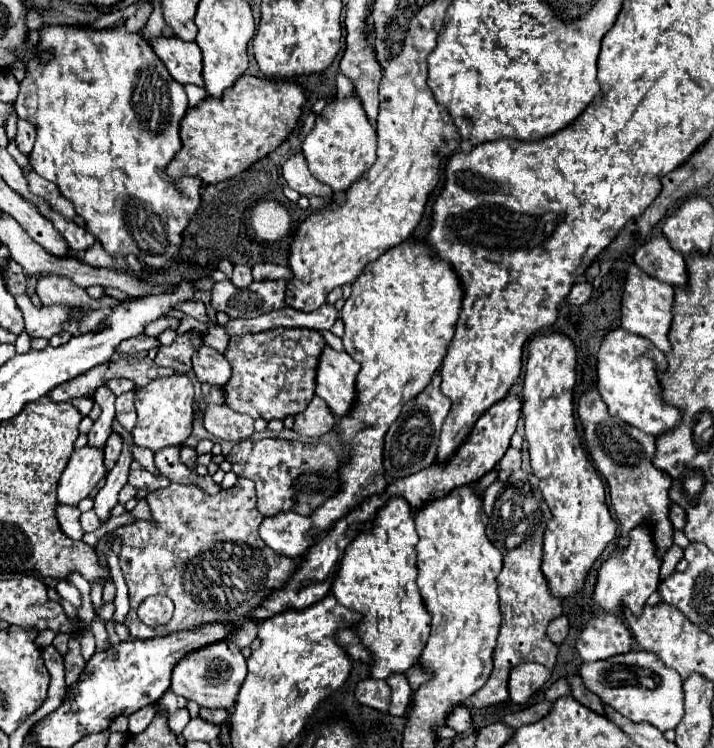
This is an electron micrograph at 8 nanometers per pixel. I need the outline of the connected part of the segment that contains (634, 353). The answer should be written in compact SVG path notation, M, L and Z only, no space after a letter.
M623 329L609 331L597 351L595 363L597 389L609 407L609 415L619 417L621 421L653 437L671 431L681 421L681 411L661 401L661 385L657 379L657 371L665 371L665 365L665 355L649 339L631 335Z

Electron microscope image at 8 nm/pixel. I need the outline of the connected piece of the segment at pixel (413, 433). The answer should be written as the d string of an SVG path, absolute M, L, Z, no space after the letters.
M437 371L431 383L415 399L403 405L403 411L399 413L397 421L389 427L385 435L385 447L383 447L383 465L389 479L413 475L421 469L427 469L431 463L435 463L441 425L451 409L451 401L441 393L439 385L441 385L441 373Z

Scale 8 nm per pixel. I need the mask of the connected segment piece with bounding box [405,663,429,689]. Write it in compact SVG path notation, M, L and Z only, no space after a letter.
M415 663L411 669L407 669L405 671L405 677L407 677L411 689L417 689L421 683L425 683L429 679L429 675L419 667L419 663Z

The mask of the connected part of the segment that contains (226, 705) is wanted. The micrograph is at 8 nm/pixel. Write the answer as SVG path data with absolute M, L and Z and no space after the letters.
M221 641L205 649L199 649L195 653L189 653L187 657L181 659L181 663L177 663L177 667L173 669L171 691L185 699L197 701L201 707L231 711L237 693L245 681L245 675L247 675L247 665L245 657L241 655L241 649L235 647L233 641Z

